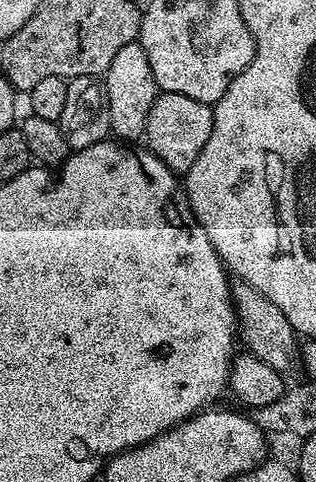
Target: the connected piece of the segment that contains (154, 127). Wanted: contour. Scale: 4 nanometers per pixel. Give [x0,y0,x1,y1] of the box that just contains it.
[144,91,214,177]

